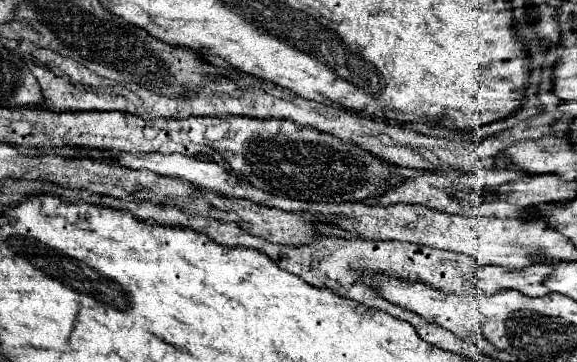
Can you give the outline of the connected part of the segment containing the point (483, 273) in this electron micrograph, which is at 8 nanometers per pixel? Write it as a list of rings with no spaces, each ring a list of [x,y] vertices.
[[[531,263],[529,267],[521,267],[521,269],[485,265],[485,267],[479,267],[477,271],[473,271],[469,281],[471,283],[479,281],[479,289],[483,293],[495,293],[497,289],[517,289],[525,295],[539,297],[539,295],[549,293],[541,285],[541,281],[545,279],[545,273],[549,273],[549,265],[545,265],[545,263]]]

